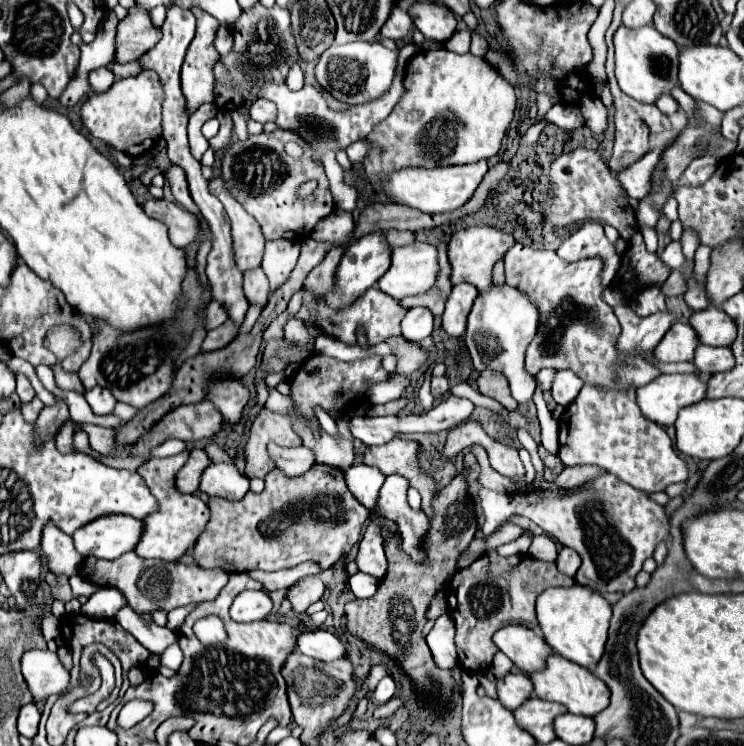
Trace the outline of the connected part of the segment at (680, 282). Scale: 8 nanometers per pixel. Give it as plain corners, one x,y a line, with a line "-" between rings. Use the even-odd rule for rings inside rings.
672,272
668,276
668,280
662,284
662,294
684,294
686,292
686,282
684,282
684,276
682,272

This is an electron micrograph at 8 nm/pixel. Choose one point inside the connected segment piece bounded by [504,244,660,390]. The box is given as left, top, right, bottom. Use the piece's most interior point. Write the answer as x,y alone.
578,331

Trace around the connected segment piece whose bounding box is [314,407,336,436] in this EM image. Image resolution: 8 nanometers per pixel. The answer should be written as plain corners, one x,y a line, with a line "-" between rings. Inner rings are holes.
315,407
314,413
320,424
322,424
322,428
324,428
328,434
336,436
336,424
334,424
334,420
320,407

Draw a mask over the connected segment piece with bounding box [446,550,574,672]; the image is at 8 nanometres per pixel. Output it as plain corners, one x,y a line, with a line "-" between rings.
496,550
486,552
468,568
458,570
450,582
446,592
454,596
452,610
456,606
454,624
456,624
456,648
458,648
458,664
466,672
484,672
490,668
492,656
498,652
496,644
492,642
492,634
498,628
508,624
522,624
528,628
538,628
536,620
536,598
552,586
572,586
574,578
564,576
558,572
556,564
544,564
534,558
510,556
502,558

